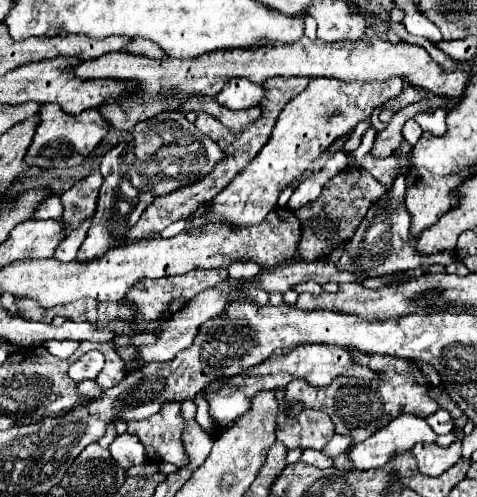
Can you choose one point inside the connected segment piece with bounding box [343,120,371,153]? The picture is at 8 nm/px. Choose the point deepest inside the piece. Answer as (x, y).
(355, 136)

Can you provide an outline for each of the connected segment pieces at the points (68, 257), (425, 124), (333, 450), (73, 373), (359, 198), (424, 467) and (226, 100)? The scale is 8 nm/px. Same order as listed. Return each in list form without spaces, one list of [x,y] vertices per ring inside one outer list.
[[[87,221],[87,225],[83,225],[81,229],[71,231],[71,233],[65,237],[65,241],[59,243],[59,247],[55,249],[55,255],[53,255],[53,257],[55,257],[57,261],[73,261],[73,259],[77,257],[77,251],[79,251],[79,247],[81,247],[81,243],[85,241],[85,235],[87,235],[89,225],[91,225],[91,221]]]
[[[435,109],[435,111],[417,113],[417,115],[415,115],[415,121],[419,123],[419,127],[421,127],[423,131],[443,133],[443,129],[445,129],[445,117],[447,117],[447,111],[445,111],[445,109]]]
[[[335,435],[335,437],[323,447],[323,453],[325,453],[327,457],[337,457],[337,455],[341,455],[341,453],[347,449],[349,439],[351,439],[351,437],[339,437],[339,435]]]
[[[99,351],[85,353],[79,361],[75,361],[69,369],[71,379],[95,379],[99,375],[99,369],[103,365],[103,355]]]
[[[357,167],[357,169],[343,169],[339,175],[335,175],[325,187],[323,193],[319,195],[317,201],[307,203],[305,207],[301,207],[299,211],[295,211],[295,215],[299,217],[301,225],[303,225],[303,233],[301,233],[301,241],[299,241],[299,253],[301,257],[305,257],[305,261],[315,261],[315,257],[319,257],[319,253],[323,253],[323,249],[339,249],[343,245],[343,241],[351,239],[351,233],[355,233],[355,227],[359,225],[355,221],[355,217],[363,219],[367,209],[369,209],[369,197],[381,195],[381,191],[385,191],[385,187],[365,169]]]
[[[457,441],[449,447],[439,447],[435,443],[431,443],[431,445],[419,443],[413,447],[413,455],[417,459],[421,473],[437,477],[461,459],[461,441]]]
[[[231,79],[223,87],[223,93],[217,95],[219,105],[227,105],[229,109],[247,109],[253,105],[259,105],[265,99],[263,85],[255,85],[251,81],[243,79]]]

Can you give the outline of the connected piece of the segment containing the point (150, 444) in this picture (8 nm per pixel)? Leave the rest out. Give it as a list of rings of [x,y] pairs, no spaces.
[[[177,401],[165,403],[161,411],[149,419],[127,423],[127,431],[137,433],[149,461],[167,461],[177,467],[187,465],[187,455],[181,443],[181,429],[183,419],[179,417]]]

